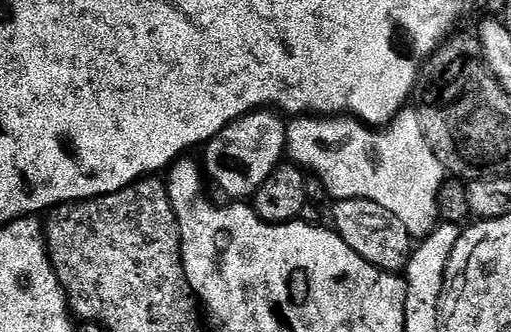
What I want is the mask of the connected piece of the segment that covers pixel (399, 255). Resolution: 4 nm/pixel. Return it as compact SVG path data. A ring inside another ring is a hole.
M364 198L338 200L332 206L335 206L331 210L331 218L335 221L334 231L345 240L345 244L349 244L349 248L353 248L353 252L357 252L357 256L382 270L406 271L407 261L411 259L413 239L405 224L401 224L393 212Z

